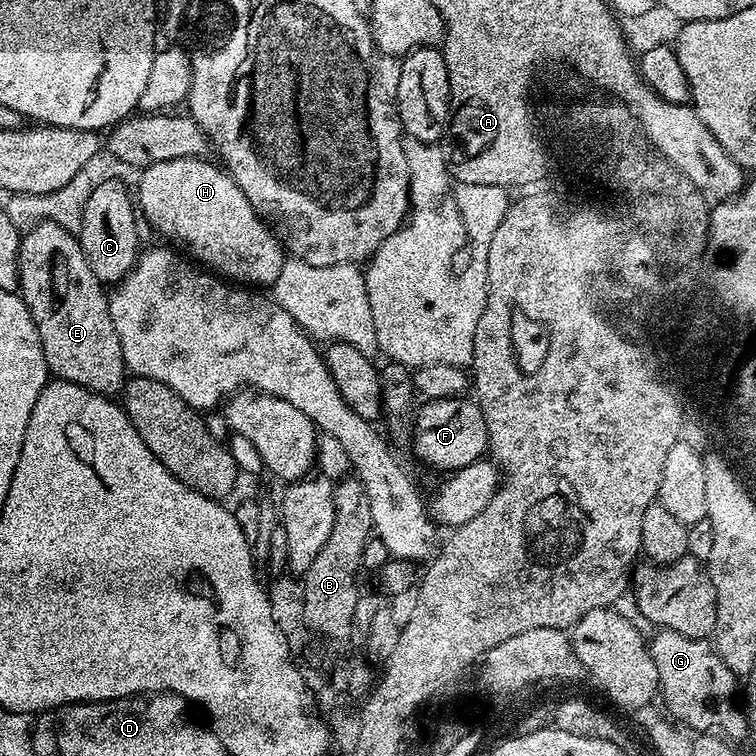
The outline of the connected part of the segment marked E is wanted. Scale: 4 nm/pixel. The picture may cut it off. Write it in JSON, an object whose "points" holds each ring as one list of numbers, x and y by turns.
{"points":[[50,220,32,224,20,238,18,270,18,291,26,302,26,310,30,310,30,318,34,318,34,326,38,326,38,338,46,354,49,373,55,379,74,382,99,396,115,397,123,389,126,379,122,342,118,342,118,330,114,330,114,318,110,318,109,293,94,270,90,270,90,262,86,262,77,233,68,232]]}

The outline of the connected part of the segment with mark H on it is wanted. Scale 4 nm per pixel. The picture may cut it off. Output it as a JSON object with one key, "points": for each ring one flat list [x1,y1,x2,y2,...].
{"points":[[174,158,143,169,138,181,139,211,160,236,185,244,215,275,240,286,270,286,282,271,285,249,227,171,208,162,204,158]]}

